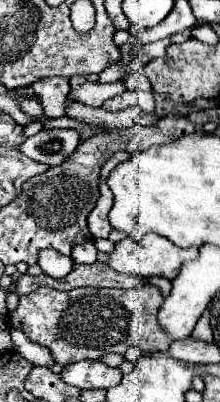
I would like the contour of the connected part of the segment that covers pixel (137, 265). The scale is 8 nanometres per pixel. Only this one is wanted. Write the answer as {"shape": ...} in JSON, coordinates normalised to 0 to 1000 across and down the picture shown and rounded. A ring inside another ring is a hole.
{"shape":[[[668,585],[650,600],[605,600],[586,590],[568,590],[559,600],[541,600],[514,619],[514,629],[495,634],[495,664],[514,664],[541,679],[577,679],[577,684],[723,684],[750,689],[768,699],[786,699],[814,684],[814,669],[832,659],[832,649],[886,644],[905,634],[895,614],[859,614],[859,619],[823,619],[805,609],[786,609],[768,595],[714,590],[714,585]]]}

